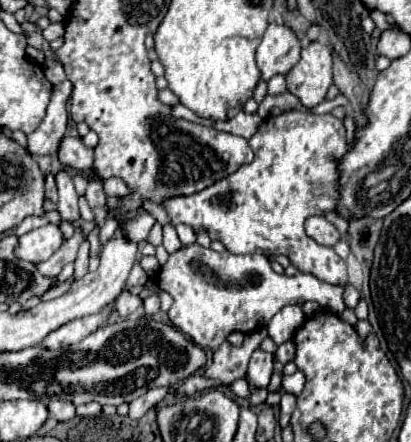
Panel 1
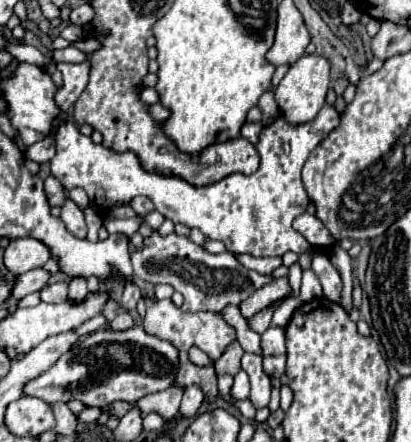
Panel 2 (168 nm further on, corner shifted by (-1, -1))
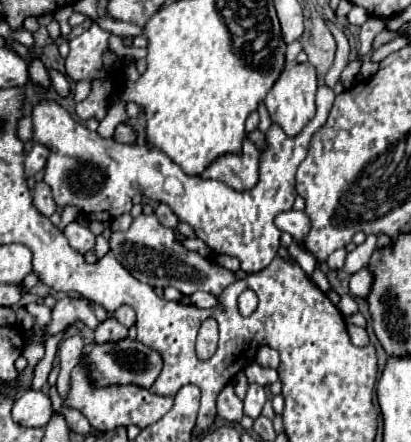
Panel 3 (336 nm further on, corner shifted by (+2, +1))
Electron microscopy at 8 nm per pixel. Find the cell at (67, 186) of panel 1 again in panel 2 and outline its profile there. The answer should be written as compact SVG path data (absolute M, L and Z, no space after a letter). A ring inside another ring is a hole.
M66 199L66 201L64 201L60 219L66 223L66 227L68 227L68 231L70 231L70 233L74 233L76 237L86 237L84 213L80 211L80 207L78 207L72 199Z

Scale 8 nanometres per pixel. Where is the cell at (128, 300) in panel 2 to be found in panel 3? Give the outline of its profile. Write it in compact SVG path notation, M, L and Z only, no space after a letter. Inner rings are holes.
M123 305L123 307L119 307L119 309L115 311L115 319L129 329L129 327L135 323L135 311L133 311L131 307Z

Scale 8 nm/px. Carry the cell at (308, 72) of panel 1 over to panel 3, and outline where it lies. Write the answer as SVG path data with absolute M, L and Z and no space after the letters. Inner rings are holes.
M295 63L285 67L279 81L265 97L265 107L271 115L271 121L279 125L289 137L295 137L297 133L301 133L301 129L315 115L315 91L317 91L317 77L315 77L315 69L309 63Z

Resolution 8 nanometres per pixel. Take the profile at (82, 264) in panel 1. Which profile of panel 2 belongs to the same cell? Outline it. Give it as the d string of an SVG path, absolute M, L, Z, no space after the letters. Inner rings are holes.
M72 277L70 279L70 293L68 297L74 299L74 301L82 301L88 293L88 287L86 287L86 279L84 277Z

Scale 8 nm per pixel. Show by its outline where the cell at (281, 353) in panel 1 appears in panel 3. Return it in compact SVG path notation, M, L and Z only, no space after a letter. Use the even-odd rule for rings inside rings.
M251 363L245 369L245 375L247 375L249 383L257 383L257 385L263 385L263 387L267 387L267 385L271 385L271 383L275 383L279 379L275 369L265 369L265 367L257 365L257 363Z

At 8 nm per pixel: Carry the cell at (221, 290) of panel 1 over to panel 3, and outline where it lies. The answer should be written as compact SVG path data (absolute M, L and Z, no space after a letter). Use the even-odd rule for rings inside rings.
M155 213L139 215L133 219L127 231L113 231L109 235L109 249L113 251L115 259L141 283L151 287L175 287L183 295L193 295L195 291L209 291L219 295L227 285L235 281L233 273L225 267L211 263L209 259L201 257L199 253L191 253L181 247L175 239L173 229L167 229L159 223Z

